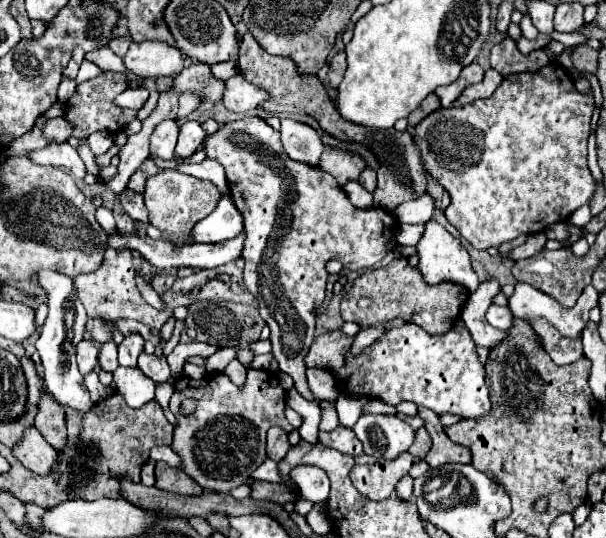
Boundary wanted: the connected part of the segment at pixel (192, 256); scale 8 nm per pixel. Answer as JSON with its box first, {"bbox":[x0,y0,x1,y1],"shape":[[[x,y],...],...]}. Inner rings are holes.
{"bbox":[108,231,244,269],"shape":[[[244,231],[240,233],[240,237],[228,239],[224,243],[210,243],[210,245],[182,245],[182,247],[174,247],[168,241],[154,241],[150,237],[140,239],[138,235],[116,235],[108,239],[110,247],[128,247],[130,251],[138,251],[144,259],[148,259],[154,267],[160,269],[180,269],[180,267],[196,267],[196,269],[212,269],[212,267],[220,267],[226,265],[230,261],[240,259],[240,253],[244,249]]]}

